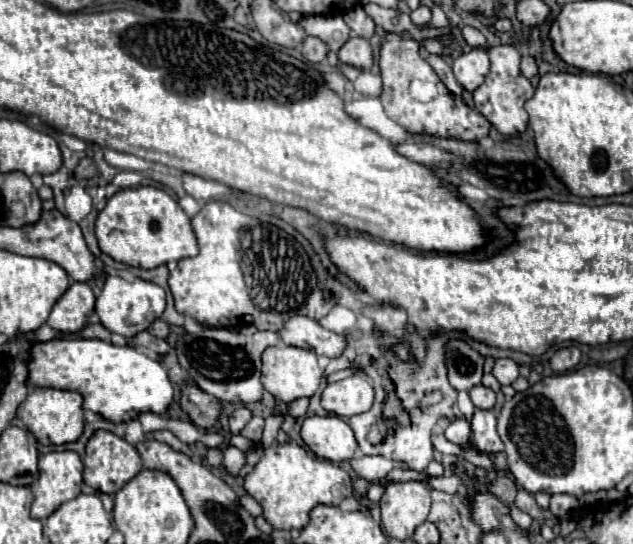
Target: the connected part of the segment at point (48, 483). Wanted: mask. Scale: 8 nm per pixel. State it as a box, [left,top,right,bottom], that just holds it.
[30,450,82,520]

